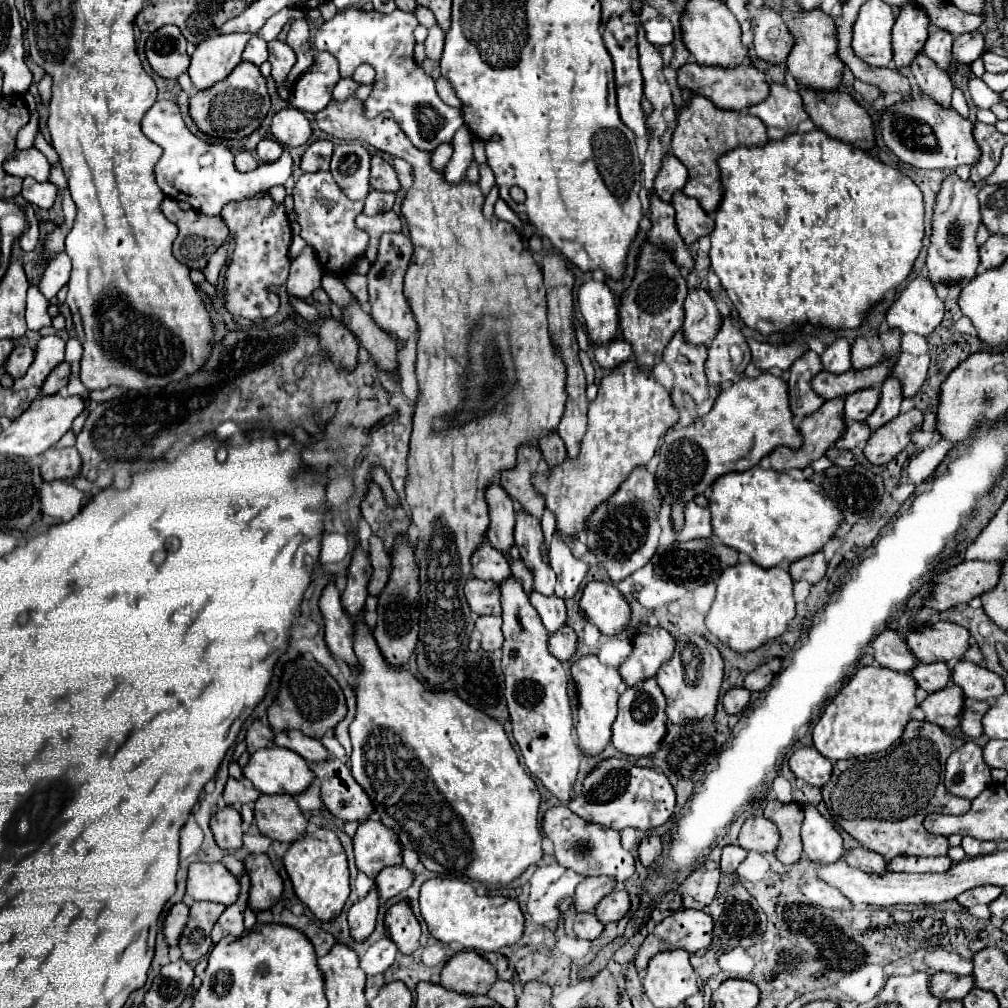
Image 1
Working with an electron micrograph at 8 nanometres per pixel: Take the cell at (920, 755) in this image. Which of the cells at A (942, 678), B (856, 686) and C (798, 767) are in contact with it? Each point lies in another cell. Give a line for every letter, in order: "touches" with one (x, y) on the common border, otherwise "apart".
A: apart
B: touches (878, 751)
C: touches (830, 777)

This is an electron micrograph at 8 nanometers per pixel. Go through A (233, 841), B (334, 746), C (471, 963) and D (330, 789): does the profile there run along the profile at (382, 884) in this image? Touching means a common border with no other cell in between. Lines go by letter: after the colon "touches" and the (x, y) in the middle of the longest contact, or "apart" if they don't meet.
A: apart
B: apart
C: apart
D: apart

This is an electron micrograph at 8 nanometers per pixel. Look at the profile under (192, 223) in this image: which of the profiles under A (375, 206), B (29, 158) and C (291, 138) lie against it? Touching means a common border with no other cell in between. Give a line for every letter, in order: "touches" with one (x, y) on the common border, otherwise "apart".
A: apart
B: apart
C: apart

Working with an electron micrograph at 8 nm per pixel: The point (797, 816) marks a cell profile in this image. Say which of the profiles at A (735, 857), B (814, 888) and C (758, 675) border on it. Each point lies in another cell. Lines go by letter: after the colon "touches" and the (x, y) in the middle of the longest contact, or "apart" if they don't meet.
A: apart
B: apart
C: apart

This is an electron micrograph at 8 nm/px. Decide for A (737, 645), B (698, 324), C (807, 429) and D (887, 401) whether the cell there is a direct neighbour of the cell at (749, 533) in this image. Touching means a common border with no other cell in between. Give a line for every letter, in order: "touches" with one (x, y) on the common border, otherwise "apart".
A: touches (770, 567)
B: apart
C: touches (777, 471)
D: apart

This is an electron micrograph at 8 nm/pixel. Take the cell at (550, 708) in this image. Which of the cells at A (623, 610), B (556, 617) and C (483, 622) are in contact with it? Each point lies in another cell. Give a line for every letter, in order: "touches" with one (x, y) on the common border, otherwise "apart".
A: apart
B: touches (538, 615)
C: touches (502, 633)

